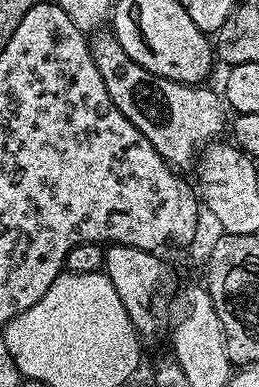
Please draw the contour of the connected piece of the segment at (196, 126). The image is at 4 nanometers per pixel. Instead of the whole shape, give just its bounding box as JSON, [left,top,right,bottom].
[89,30,228,168]

